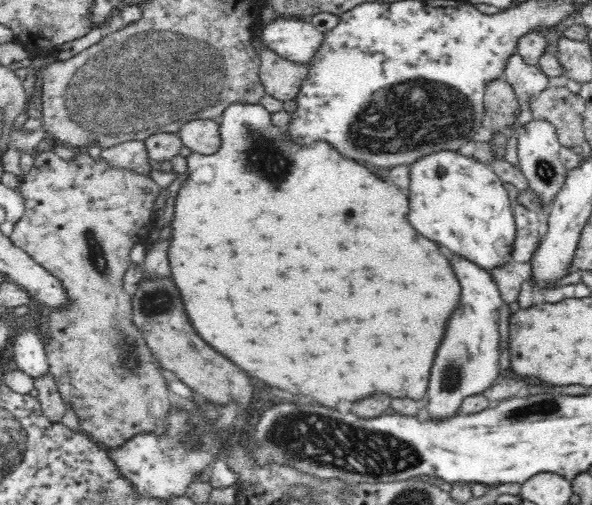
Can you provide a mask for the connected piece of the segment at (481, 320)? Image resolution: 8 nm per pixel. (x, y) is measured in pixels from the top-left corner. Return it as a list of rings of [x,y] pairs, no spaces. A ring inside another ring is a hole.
[[[449,252],[448,261],[459,283],[459,304],[445,322],[443,338],[435,350],[429,384],[427,413],[446,417],[457,413],[461,401],[469,395],[482,393],[499,375],[499,312],[503,302],[498,285],[490,271],[461,256]]]

